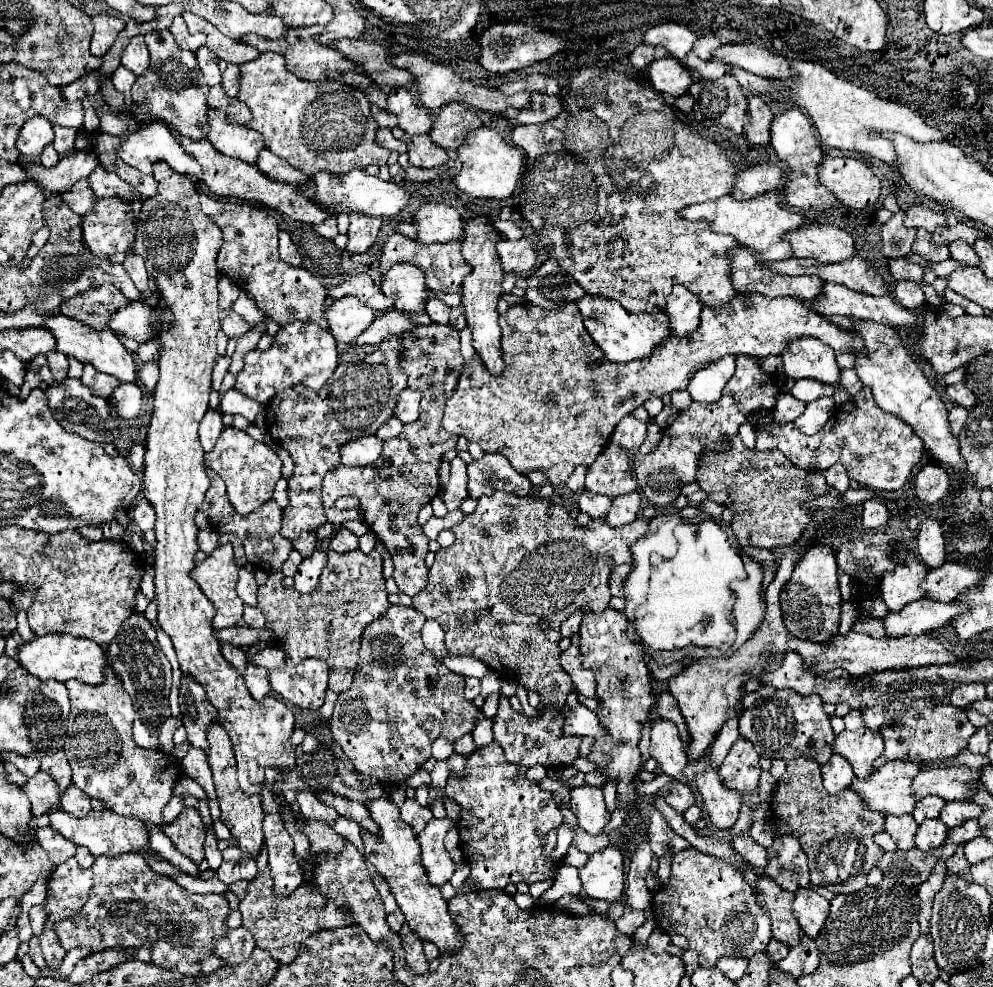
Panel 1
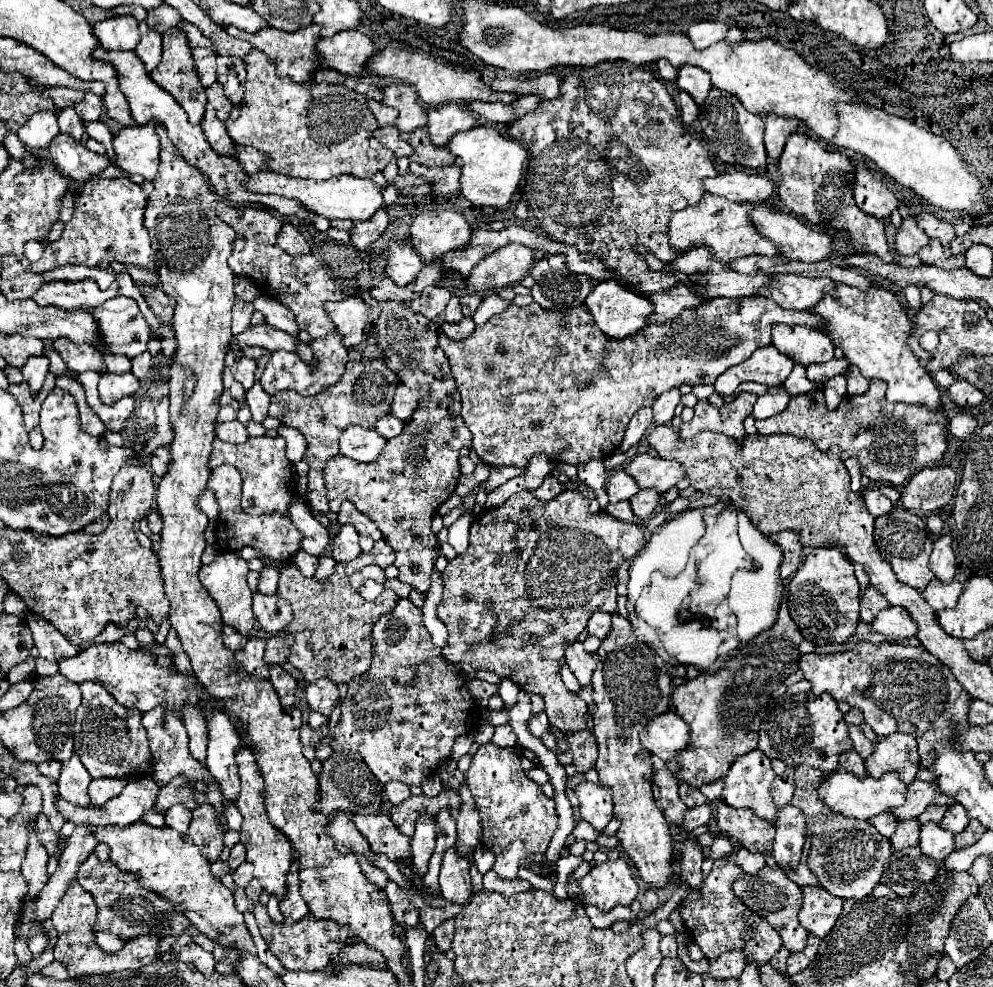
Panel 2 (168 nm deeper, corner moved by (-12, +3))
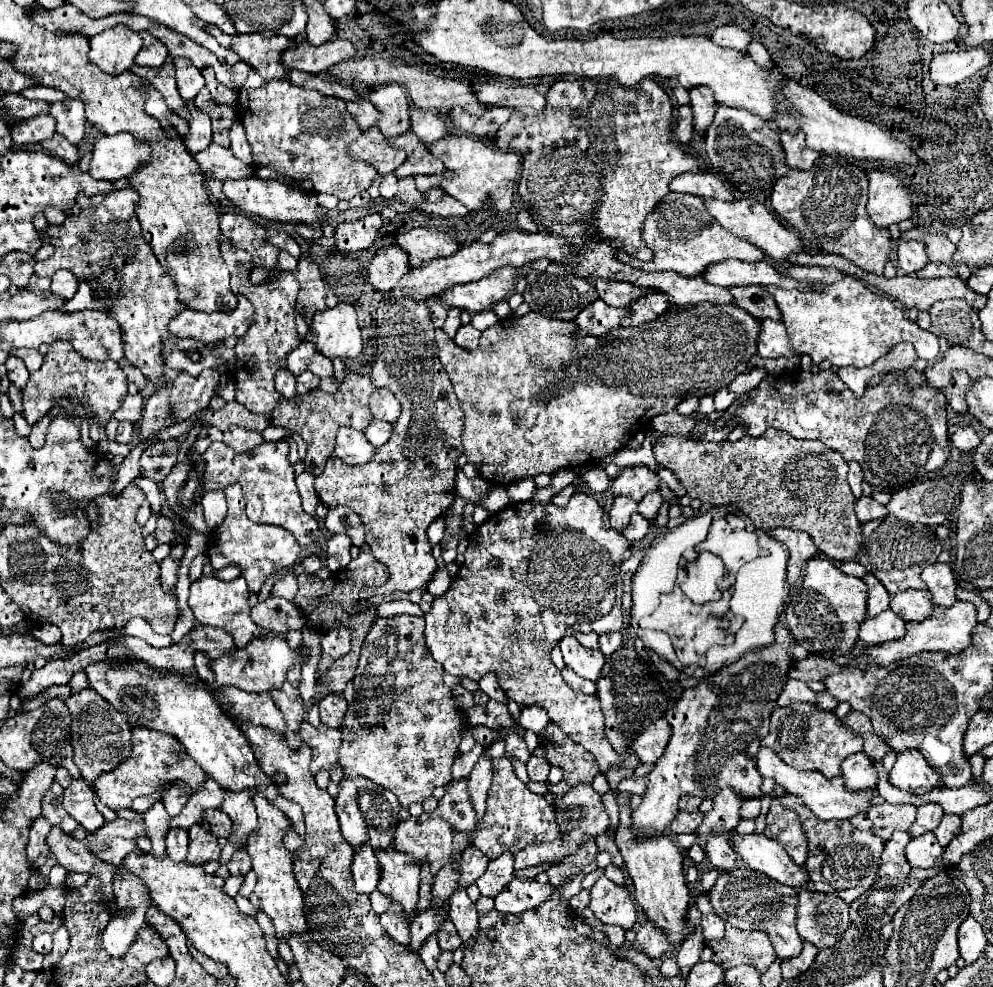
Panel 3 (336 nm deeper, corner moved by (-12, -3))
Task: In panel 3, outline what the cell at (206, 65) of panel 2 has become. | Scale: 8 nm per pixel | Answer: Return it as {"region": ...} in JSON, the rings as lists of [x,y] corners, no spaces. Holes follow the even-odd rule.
{"region":[[[173,58],[173,64],[175,64],[175,80],[177,80],[177,88],[179,88],[179,94],[183,100],[193,100],[197,96],[197,92],[205,86],[205,80],[199,72],[199,68],[195,68],[187,58]]]}

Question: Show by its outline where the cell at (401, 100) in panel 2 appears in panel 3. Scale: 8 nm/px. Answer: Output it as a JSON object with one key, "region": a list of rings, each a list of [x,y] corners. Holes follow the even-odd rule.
{"region":[[[385,84],[369,92],[367,96],[375,108],[383,114],[381,120],[377,120],[377,128],[383,136],[399,136],[407,130],[411,130],[409,124],[409,100],[401,86],[397,84]]]}

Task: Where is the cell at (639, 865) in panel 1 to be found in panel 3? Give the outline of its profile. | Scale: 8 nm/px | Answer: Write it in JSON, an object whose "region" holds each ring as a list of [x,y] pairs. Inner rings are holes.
{"region":[[[649,920],[645,922],[645,926],[641,926],[641,930],[637,932],[637,948],[647,954],[649,958],[663,958],[665,954],[673,952],[675,948],[667,942],[665,934],[655,928]]]}

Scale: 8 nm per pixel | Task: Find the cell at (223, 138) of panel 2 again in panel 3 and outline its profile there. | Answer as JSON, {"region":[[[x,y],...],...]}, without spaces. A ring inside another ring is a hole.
{"region":[[[191,100],[185,102],[185,104],[187,104],[191,116],[187,120],[187,124],[189,124],[189,136],[185,136],[183,142],[185,142],[185,146],[187,146],[187,150],[191,154],[197,154],[197,152],[205,150],[213,142],[211,140],[211,120],[209,120],[209,116],[205,112],[197,110]]]}

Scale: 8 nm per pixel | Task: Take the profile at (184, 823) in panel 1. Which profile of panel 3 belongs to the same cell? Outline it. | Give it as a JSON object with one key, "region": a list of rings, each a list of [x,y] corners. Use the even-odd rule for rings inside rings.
{"region":[[[193,824],[189,830],[189,854],[185,862],[201,864],[205,872],[215,874],[215,870],[219,868],[219,854],[221,848],[217,844],[217,838],[201,824]]]}

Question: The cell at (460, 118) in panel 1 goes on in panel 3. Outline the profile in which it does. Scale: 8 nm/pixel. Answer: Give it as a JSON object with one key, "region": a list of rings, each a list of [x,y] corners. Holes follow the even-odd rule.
{"region":[[[413,108],[409,118],[411,118],[411,130],[423,144],[431,144],[431,142],[437,142],[443,136],[447,136],[447,124],[445,124],[443,116]]]}

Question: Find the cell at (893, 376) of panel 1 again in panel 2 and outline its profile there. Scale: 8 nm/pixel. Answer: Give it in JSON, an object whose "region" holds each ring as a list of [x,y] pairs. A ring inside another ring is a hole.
{"region":[[[837,284],[837,298],[825,296],[817,306],[811,308],[811,312],[823,316],[827,320],[825,332],[831,336],[835,346],[841,346],[845,356],[851,360],[851,364],[855,364],[863,376],[871,378],[881,378],[887,382],[887,402],[905,402],[905,404],[917,404],[917,406],[925,406],[929,410],[941,408],[941,394],[939,388],[935,384],[935,380],[931,378],[931,374],[917,362],[913,350],[909,350],[909,334],[911,334],[911,322],[905,314],[905,310],[901,308],[901,304],[897,302],[895,294],[891,294],[885,288],[873,288],[867,292],[861,292],[853,286],[845,286],[845,284]]]}

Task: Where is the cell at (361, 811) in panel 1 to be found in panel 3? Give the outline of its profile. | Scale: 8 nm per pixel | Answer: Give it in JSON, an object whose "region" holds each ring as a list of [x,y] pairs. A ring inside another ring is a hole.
{"region":[[[393,848],[375,852],[375,856],[381,864],[381,882],[377,890],[391,898],[391,902],[399,902],[407,922],[411,924],[419,900],[419,866],[415,864],[413,856]]]}

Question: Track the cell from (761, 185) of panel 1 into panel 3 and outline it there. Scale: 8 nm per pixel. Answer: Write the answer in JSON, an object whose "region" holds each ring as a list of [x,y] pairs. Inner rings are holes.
{"region":[[[685,172],[669,182],[671,192],[687,192],[701,198],[733,200],[733,194],[723,186],[723,182],[711,172]]]}

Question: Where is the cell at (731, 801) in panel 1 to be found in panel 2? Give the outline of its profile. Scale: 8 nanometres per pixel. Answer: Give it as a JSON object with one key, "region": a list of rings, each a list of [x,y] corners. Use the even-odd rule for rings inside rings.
{"region":[[[717,798],[715,802],[717,802],[717,824],[721,832],[725,832],[729,838],[737,840],[751,852],[771,850],[775,828],[769,826],[769,822],[757,818],[753,810],[733,810],[733,806],[725,806],[721,798]]]}

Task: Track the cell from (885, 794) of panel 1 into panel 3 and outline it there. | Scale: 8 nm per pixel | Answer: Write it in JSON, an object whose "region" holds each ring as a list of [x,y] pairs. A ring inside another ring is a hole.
{"region":[[[763,746],[759,748],[755,764],[757,764],[757,772],[759,772],[763,778],[771,778],[771,780],[775,780],[775,784],[779,784],[781,788],[785,788],[789,794],[801,796],[803,802],[805,802],[805,806],[807,806],[817,818],[821,818],[821,820],[833,820],[833,818],[837,818],[837,820],[841,820],[841,818],[849,820],[849,818],[853,818],[855,814],[867,812],[867,810],[871,808],[873,792],[847,792],[845,786],[843,786],[841,776],[829,780],[829,778],[825,778],[821,772],[795,770],[795,768],[787,766],[787,764],[785,764],[773,750],[769,750],[769,748],[763,748]]]}

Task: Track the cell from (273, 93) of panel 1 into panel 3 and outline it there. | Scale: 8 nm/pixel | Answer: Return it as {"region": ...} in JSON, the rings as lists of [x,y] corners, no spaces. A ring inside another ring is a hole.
{"region":[[[251,68],[239,90],[239,114],[247,142],[253,148],[253,168],[259,178],[281,180],[291,188],[351,200],[367,190],[377,176],[371,164],[355,162],[347,154],[349,144],[361,136],[361,130],[347,112],[345,100],[305,90],[289,80],[265,82]]]}

